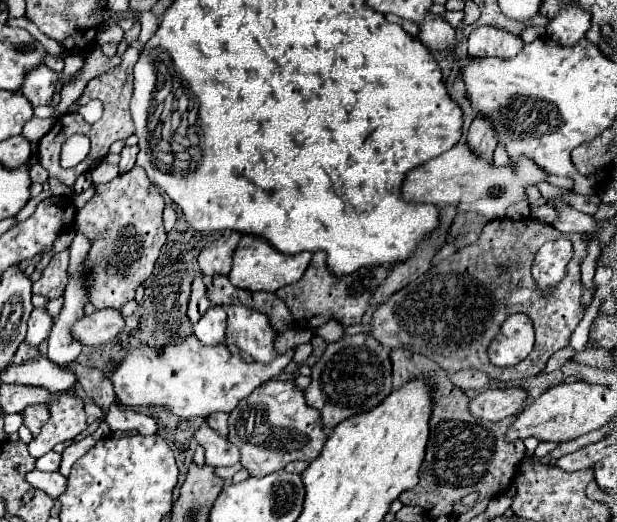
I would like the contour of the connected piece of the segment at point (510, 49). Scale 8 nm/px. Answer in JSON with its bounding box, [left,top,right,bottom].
[467,27,523,59]

